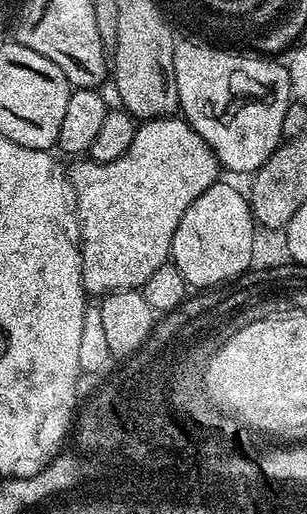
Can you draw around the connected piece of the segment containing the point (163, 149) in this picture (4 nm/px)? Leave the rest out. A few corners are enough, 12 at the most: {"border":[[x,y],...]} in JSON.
{"border":[[179,115],[71,165],[89,293],[143,289],[222,169]]}

